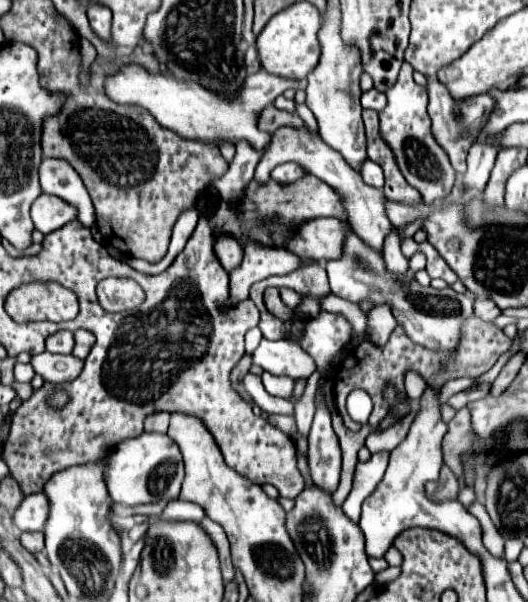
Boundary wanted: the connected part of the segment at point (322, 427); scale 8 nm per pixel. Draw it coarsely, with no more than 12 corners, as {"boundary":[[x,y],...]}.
{"boundary":[[320,396],[308,436],[314,484],[338,488],[340,446]]}

